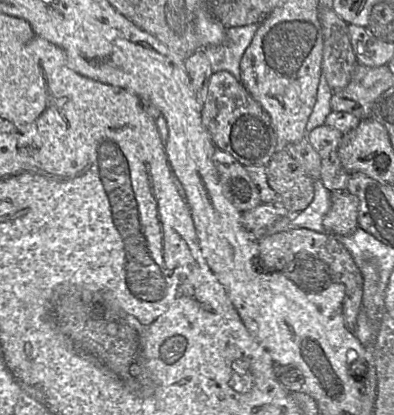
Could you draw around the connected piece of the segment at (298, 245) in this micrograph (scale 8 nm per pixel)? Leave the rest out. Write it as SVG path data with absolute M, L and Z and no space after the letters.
M296 228L288 233L289 260L281 273L306 292L320 292L332 284L344 286L342 303L346 327L355 333L358 314L362 307L363 277L348 250L331 234L306 228Z

